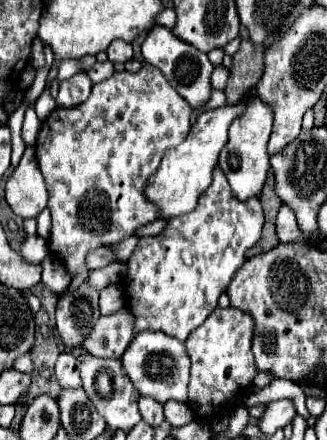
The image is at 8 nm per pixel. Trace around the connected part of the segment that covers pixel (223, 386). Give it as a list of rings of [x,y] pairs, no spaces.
[[[215,308],[207,320],[195,328],[185,346],[191,356],[191,378],[189,378],[189,404],[195,410],[197,418],[217,416],[229,400],[239,400],[251,380],[257,374],[253,352],[253,318],[237,308]]]

